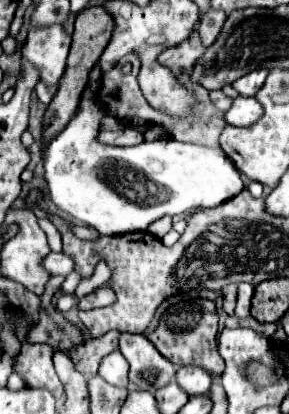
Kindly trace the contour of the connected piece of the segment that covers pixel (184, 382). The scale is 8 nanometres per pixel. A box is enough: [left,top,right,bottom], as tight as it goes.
[176,365,212,395]

